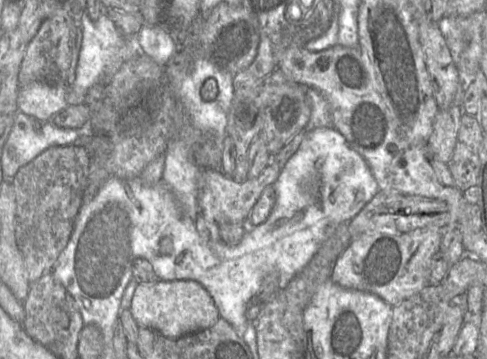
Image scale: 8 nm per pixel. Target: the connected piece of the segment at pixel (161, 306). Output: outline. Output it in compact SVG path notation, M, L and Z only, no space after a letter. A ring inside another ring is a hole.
M192 280L139 283L129 311L140 327L150 328L168 338L179 338L204 330L221 318L208 291L200 283Z

